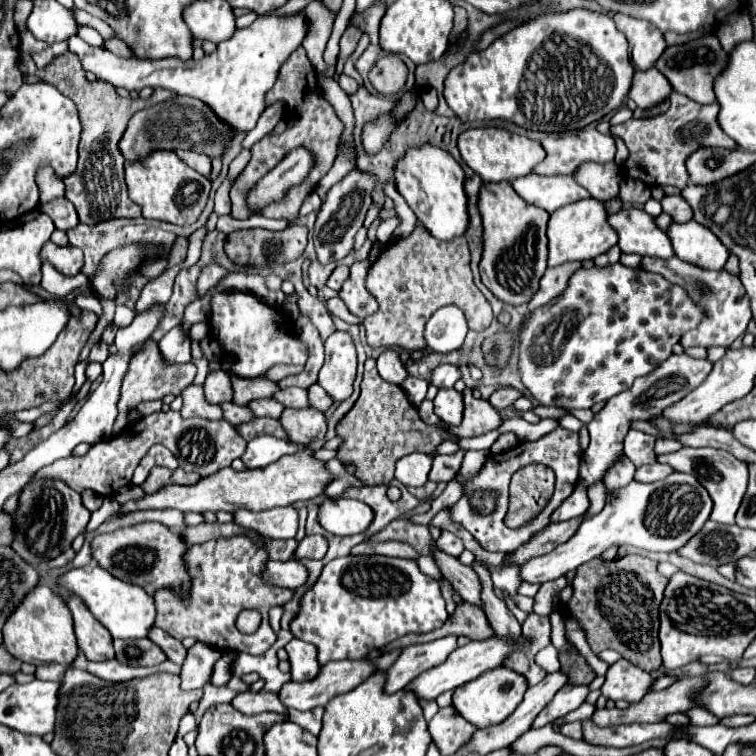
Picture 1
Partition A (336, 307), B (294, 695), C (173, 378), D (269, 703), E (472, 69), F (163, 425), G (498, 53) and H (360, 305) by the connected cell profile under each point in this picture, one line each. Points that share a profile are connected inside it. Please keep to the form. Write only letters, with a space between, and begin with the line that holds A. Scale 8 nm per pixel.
A
B
C
D
E G
F
H

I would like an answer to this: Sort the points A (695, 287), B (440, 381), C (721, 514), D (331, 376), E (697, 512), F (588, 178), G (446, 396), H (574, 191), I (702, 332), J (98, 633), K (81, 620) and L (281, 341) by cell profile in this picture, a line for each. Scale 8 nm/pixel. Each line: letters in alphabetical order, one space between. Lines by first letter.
A I
B
C
D
E
F
G
H
J K
L

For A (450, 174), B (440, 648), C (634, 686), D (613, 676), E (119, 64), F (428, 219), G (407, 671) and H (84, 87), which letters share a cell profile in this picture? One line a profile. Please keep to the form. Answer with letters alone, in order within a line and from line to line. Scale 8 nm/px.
A F
B G
C D
E
H

